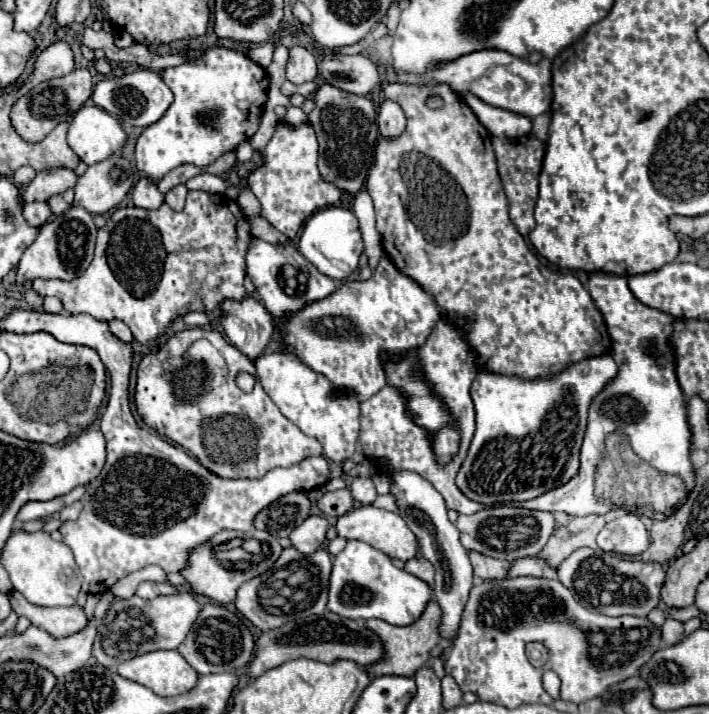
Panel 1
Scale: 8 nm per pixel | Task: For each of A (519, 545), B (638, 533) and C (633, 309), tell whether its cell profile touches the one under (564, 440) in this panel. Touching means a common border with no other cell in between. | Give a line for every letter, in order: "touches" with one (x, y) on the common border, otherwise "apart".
A: touches (497, 504)
B: apart
C: touches (585, 430)

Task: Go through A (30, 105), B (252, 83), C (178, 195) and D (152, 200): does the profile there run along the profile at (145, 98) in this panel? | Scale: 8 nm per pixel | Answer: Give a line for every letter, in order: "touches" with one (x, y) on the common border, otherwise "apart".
A: touches (92, 89)
B: touches (166, 109)
C: apart
D: apart

